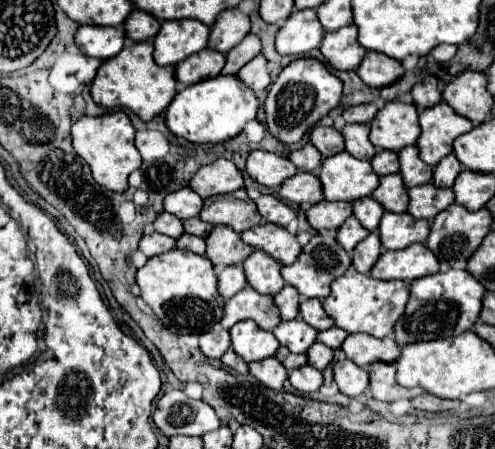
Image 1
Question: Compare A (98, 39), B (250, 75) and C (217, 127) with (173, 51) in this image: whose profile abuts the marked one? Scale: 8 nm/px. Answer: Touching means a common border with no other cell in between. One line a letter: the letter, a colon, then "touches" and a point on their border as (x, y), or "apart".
A: apart
B: apart
C: apart

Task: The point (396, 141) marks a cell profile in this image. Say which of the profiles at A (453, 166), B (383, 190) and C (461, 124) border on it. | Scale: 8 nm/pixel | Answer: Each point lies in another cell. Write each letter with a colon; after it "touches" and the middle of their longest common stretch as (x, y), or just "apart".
A: apart
B: apart
C: touches (419, 127)

